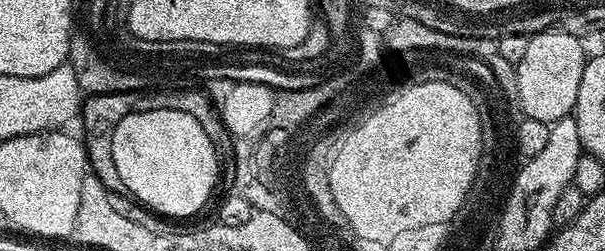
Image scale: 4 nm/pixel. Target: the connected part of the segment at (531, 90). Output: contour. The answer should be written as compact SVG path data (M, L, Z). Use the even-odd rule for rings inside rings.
M542 31L529 38L529 49L515 69L515 86L522 114L533 121L553 124L568 118L577 105L577 89L581 89L581 73L588 61L583 55L584 40L567 31Z

